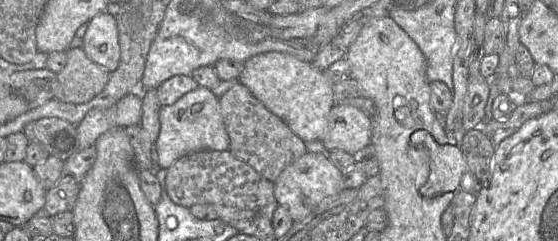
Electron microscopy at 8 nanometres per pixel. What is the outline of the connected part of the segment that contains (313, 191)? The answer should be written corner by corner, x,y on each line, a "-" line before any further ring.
311,152
288,165
273,184
278,205
287,209
293,222
305,219
323,200
345,189
344,174
331,163
328,155

